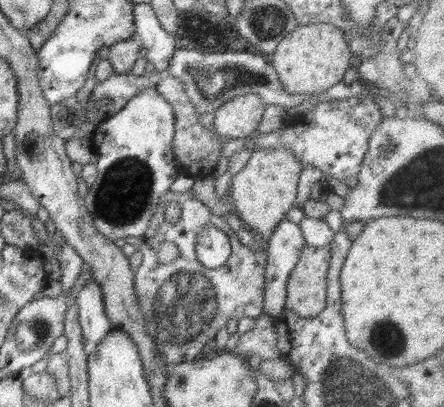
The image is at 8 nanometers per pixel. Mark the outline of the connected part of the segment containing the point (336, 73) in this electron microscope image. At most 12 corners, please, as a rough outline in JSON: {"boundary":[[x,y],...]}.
{"boundary":[[340,28],[289,31],[268,58],[284,91],[318,95],[352,55]]}

